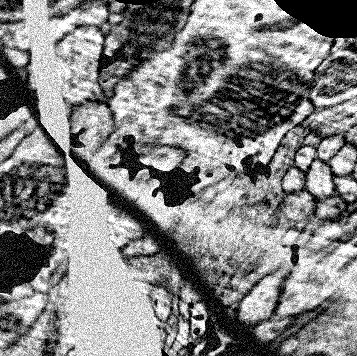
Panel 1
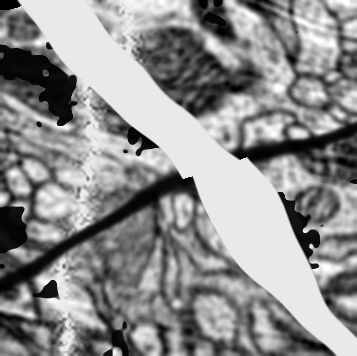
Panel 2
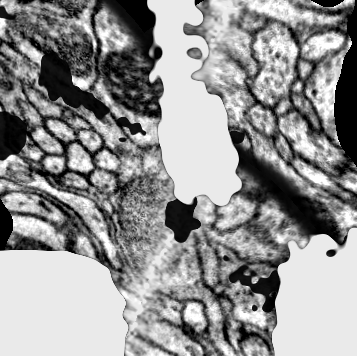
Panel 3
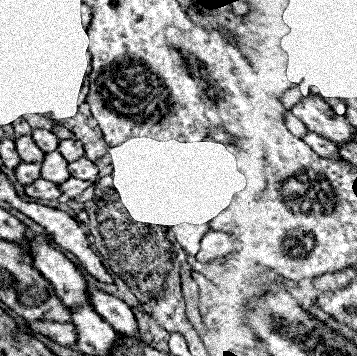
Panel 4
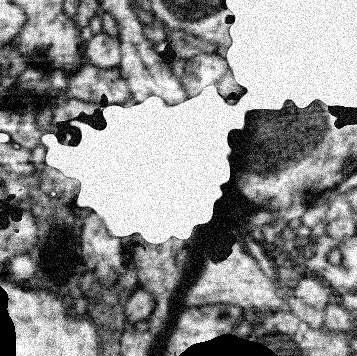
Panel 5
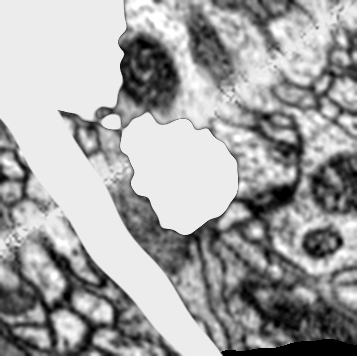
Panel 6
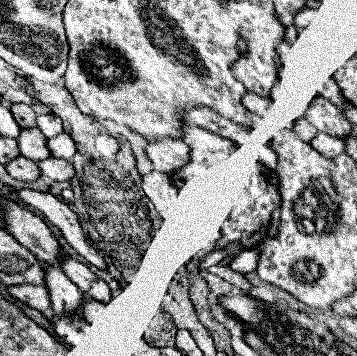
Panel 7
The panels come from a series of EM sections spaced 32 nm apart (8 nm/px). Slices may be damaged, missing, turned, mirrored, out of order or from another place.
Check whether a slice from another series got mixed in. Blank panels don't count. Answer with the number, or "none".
5

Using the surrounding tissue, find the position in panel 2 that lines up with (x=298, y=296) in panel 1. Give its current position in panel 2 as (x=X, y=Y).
(x=21, y=301)

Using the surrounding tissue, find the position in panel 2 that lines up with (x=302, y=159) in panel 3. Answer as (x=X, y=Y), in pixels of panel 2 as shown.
(x=356, y=115)

